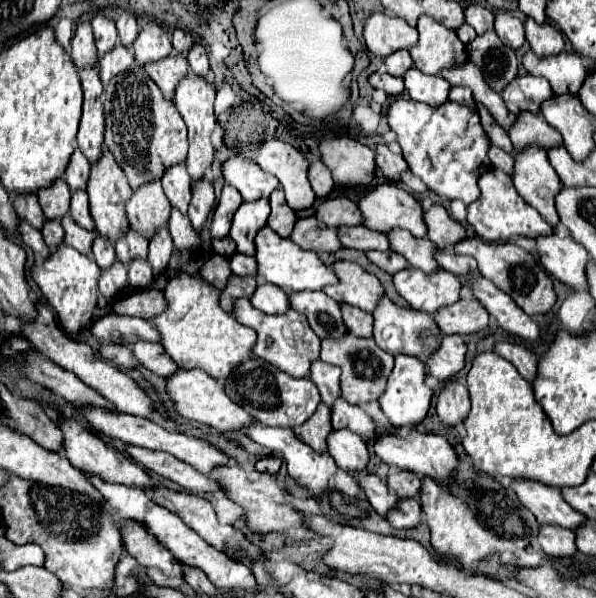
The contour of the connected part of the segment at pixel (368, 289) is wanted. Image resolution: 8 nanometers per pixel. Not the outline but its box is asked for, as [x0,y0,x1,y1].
[323,261,385,313]

